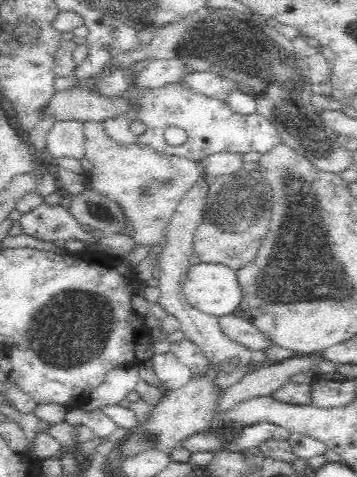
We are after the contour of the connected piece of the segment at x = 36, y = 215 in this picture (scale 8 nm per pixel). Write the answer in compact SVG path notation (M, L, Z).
M40 203L39 207L28 211L19 220L26 234L54 242L58 239L67 242L95 242L96 238L81 229L81 225L70 214L69 209L52 203Z

